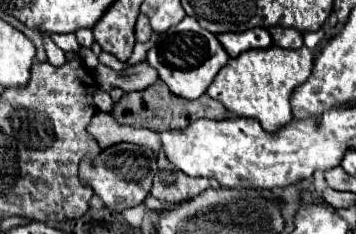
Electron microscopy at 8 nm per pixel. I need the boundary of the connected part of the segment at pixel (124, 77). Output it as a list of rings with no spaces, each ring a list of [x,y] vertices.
[[[147,61],[137,65],[125,65],[123,71],[113,71],[111,67],[99,63],[95,71],[97,71],[97,83],[101,89],[105,87],[105,91],[109,91],[111,87],[121,87],[123,91],[147,89],[159,79],[157,69],[151,67]]]

